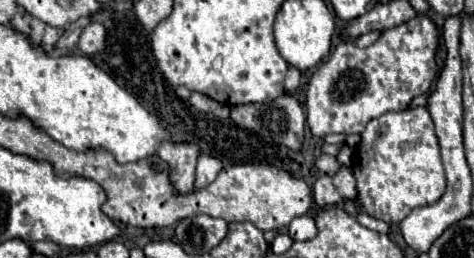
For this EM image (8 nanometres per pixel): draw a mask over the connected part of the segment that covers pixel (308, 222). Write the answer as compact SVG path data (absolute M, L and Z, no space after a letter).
M308 215L296 217L296 219L292 219L290 225L288 225L288 235L290 235L294 241L308 241L308 239L316 237L316 223L314 223L312 217L308 217Z

